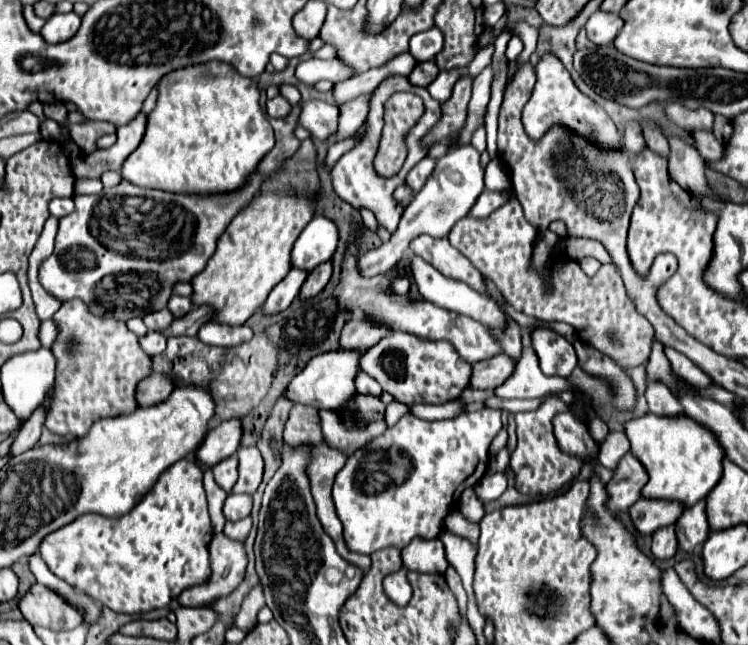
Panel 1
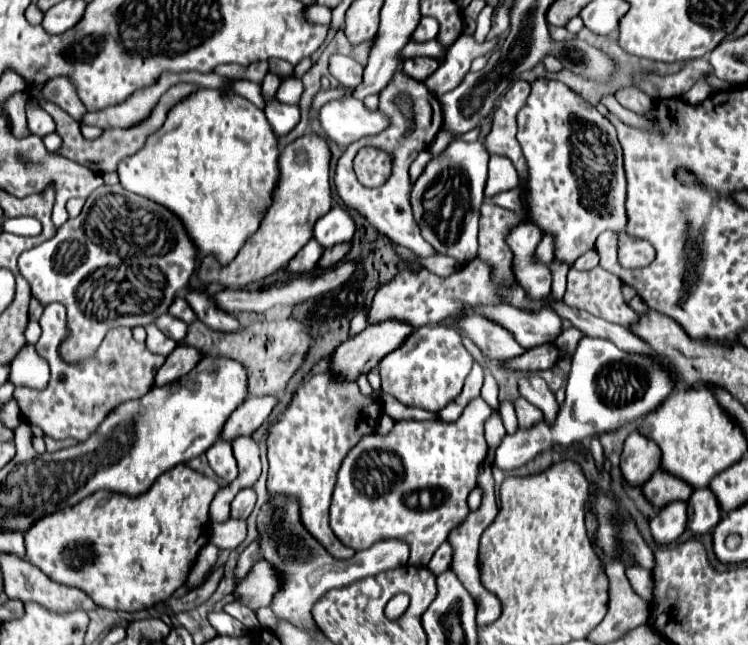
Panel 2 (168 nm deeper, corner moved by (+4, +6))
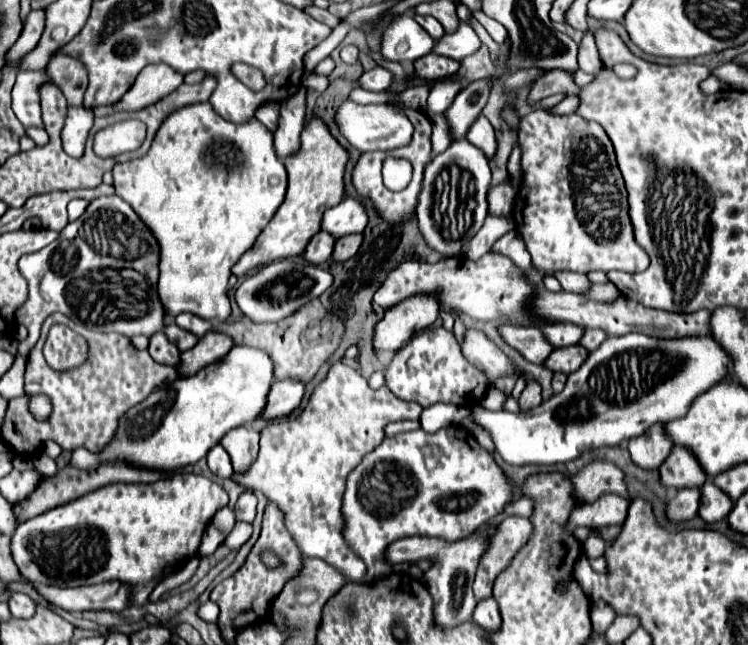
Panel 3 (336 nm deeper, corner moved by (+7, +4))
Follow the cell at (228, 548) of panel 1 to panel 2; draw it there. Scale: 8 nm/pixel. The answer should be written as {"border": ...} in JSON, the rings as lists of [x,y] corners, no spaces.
{"border":[[[208,543],[208,545],[206,545],[202,551],[200,551],[200,557],[198,557],[196,565],[192,567],[192,571],[190,571],[188,579],[186,579],[186,583],[190,583],[190,585],[200,585],[200,583],[204,581],[204,577],[210,573],[212,565],[216,563],[218,551],[220,551],[220,549],[218,549],[216,545]]]}

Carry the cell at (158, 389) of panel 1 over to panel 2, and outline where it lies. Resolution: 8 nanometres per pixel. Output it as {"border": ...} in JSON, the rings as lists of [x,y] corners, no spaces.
{"border":[[[178,345],[168,357],[164,367],[160,367],[160,373],[156,373],[156,385],[166,385],[172,383],[180,377],[184,377],[188,371],[196,367],[196,363],[202,359],[198,349],[188,347],[188,345]]]}

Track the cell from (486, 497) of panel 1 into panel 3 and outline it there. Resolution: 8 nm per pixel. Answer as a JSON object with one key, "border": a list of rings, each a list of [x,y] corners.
{"border":[[[629,333],[623,337],[609,337],[595,351],[587,355],[583,365],[573,371],[561,393],[543,401],[531,411],[487,411],[473,407],[475,423],[481,423],[493,437],[497,453],[509,465],[557,465],[581,457],[581,451],[597,447],[617,447],[631,437],[643,435],[653,423],[667,423],[687,413],[697,395],[723,381],[729,375],[731,359],[725,349],[711,337],[685,337],[685,339],[653,339],[643,333]]]}

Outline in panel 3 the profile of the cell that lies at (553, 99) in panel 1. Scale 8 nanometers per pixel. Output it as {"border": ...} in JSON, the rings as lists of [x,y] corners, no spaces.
{"border":[[[535,109],[521,119],[517,131],[517,145],[521,149],[521,187],[513,207],[513,219],[519,235],[523,237],[527,251],[531,253],[533,265],[543,273],[553,271],[625,271],[637,273],[649,267],[647,251],[637,245],[633,237],[633,227],[629,221],[627,191],[623,175],[617,167],[615,149],[605,129],[599,123],[581,119],[579,115],[555,115],[551,109]]]}

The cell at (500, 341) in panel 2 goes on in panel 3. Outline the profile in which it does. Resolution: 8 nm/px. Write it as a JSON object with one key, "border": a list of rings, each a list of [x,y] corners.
{"border":[[[501,325],[499,335],[507,345],[517,349],[527,361],[543,363],[553,347],[545,341],[539,327],[521,327],[521,325]]]}

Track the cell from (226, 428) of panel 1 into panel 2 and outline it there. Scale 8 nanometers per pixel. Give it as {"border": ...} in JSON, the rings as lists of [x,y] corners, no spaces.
{"border":[[[272,395],[248,397],[244,405],[240,405],[224,425],[222,439],[232,441],[234,437],[240,437],[240,435],[252,435],[270,417],[276,403],[278,403],[278,397],[272,397]]]}

